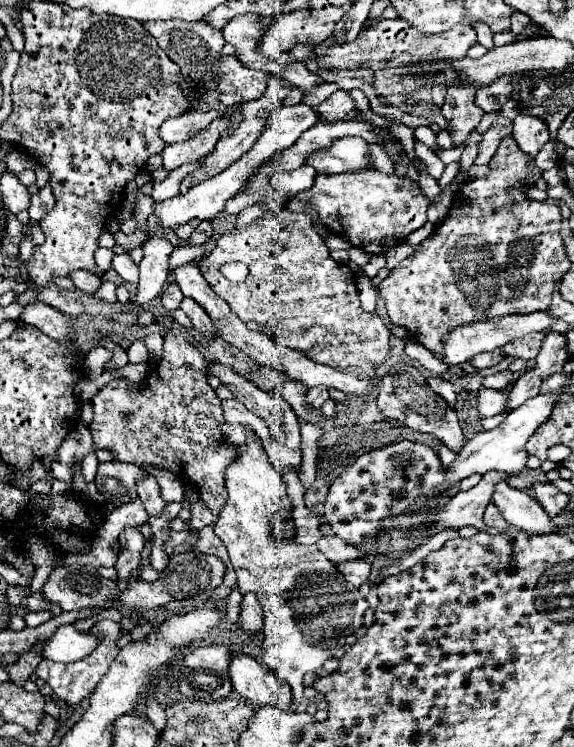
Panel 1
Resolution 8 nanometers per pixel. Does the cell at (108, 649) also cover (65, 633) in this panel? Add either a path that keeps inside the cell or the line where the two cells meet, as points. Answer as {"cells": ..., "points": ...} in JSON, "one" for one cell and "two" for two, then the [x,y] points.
{"cells":"two","points":[[43,658],[62,663],[73,663],[74,661],[85,659],[100,642],[99,634],[89,631]]}

